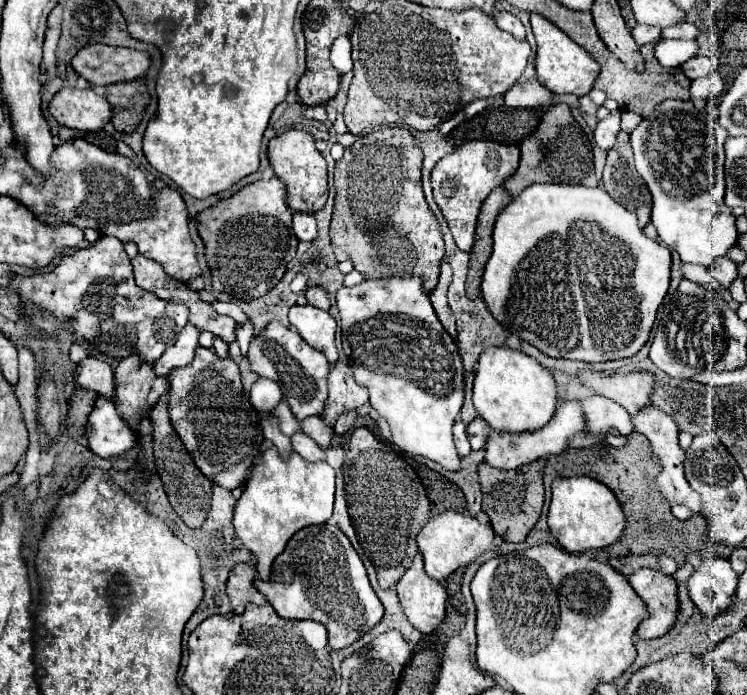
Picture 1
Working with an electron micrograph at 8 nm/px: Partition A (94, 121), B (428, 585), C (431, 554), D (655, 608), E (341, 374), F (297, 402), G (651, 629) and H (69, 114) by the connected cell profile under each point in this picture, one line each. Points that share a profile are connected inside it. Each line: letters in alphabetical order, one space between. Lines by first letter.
A H
B
C
D G
E
F

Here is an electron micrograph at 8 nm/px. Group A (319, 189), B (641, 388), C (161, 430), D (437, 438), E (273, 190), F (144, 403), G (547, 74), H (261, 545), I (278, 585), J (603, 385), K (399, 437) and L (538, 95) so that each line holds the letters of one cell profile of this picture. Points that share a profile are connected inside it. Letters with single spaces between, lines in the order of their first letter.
A
B J
C
D K
E
F
G
H
I
L

